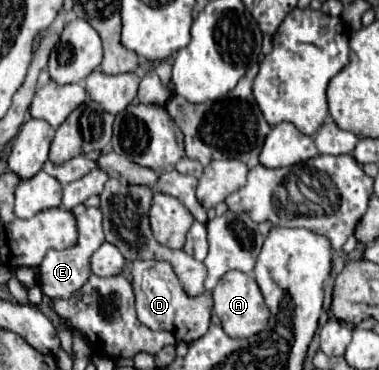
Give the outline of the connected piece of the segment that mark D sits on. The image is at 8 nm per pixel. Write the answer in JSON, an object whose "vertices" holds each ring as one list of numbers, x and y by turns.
{"vertices":[[134,261,130,271,132,271,132,285,136,295,136,313,146,327,150,327,152,331,158,331,158,329,170,331,178,341,184,341,184,343,196,341,208,331,210,311,212,311,210,293,190,297,182,289,176,273,166,261]]}

